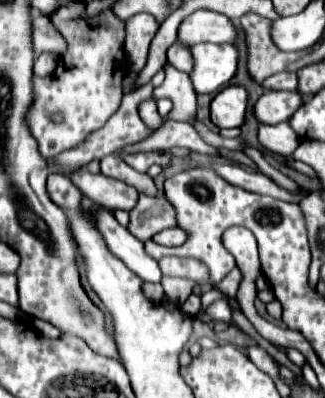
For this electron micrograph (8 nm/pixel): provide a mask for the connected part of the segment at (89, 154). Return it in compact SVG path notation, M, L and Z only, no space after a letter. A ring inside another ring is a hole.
M149 82L135 90L135 92L125 94L125 96L123 96L123 102L121 102L119 106L119 110L115 112L115 116L111 116L111 120L109 120L99 132L93 132L93 134L91 134L91 140L87 142L87 146L83 146L83 148L71 148L71 150L59 154L59 156L57 156L59 164L67 164L67 166L71 166L71 168L79 168L79 164L83 164L83 168L85 168L85 166L87 166L91 160L95 160L95 158L101 160L103 156L113 154L117 148L123 148L125 144L135 144L135 142L141 142L141 140L149 138L155 130L151 130L149 126L145 126L145 122L139 118L137 106L138 103L152 97L153 90L153 84Z

